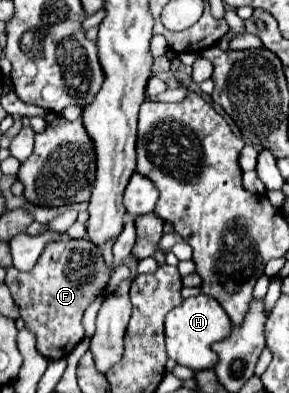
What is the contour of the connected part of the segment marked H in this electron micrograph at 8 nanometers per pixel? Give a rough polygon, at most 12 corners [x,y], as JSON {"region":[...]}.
{"region":[[210,295],[166,315],[166,353],[194,371],[212,369],[214,341],[232,321]]}

